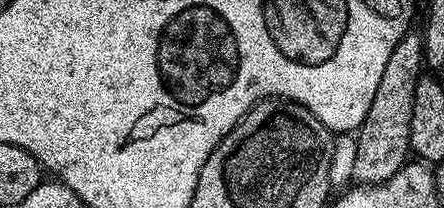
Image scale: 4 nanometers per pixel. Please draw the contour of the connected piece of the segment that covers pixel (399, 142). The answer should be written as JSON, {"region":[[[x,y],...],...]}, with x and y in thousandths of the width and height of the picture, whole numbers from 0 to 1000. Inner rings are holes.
{"region":[[[921,149],[885,226],[876,303],[849,438],[840,438],[840,495],[831,495],[831,553],[809,596],[800,678],[800,760],[791,774],[791,832],[811,894],[854,889],[885,861],[903,798],[919,788],[926,692],[921,688],[921,591],[930,591],[930,438],[939,438],[944,375],[955,365],[953,163]]]}

